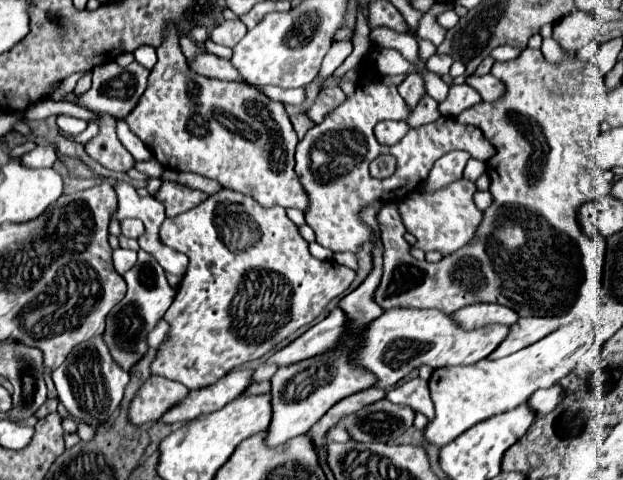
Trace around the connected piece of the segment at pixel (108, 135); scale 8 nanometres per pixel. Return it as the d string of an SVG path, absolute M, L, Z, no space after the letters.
M98 113L98 115L100 115L100 119L96 121L98 135L92 137L84 145L84 149L102 167L106 167L110 171L126 173L128 169L134 167L134 159L122 147L122 143L118 143L118 137L114 135L114 117L106 115L106 113Z

